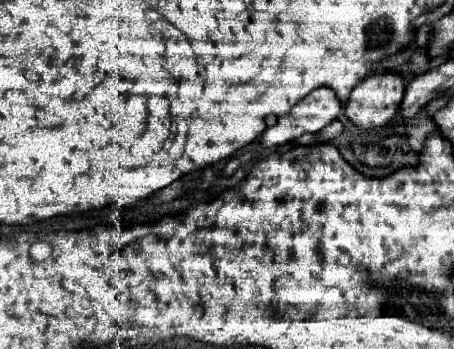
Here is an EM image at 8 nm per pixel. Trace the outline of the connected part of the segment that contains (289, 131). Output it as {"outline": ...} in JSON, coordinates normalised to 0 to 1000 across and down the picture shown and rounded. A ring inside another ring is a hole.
{"outline":[[[703,252],[703,258],[694,258],[694,269],[698,269],[694,287],[689,287],[689,264],[685,264],[663,292],[654,292],[637,315],[637,327],[615,332],[610,355],[579,378],[575,418],[584,418],[584,424],[619,418],[667,384],[694,384],[711,361],[729,355],[756,309],[751,292],[720,252]]]}

